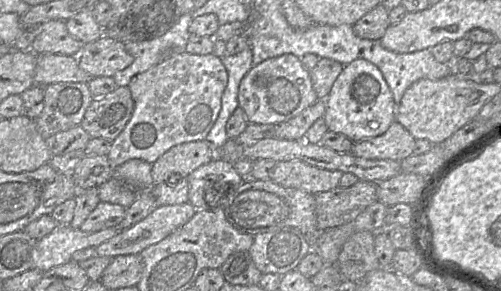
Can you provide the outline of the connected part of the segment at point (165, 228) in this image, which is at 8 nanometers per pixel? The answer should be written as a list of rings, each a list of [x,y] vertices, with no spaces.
[[[190,202],[159,205],[143,220],[120,229],[114,237],[98,245],[96,254],[109,258],[139,255],[145,248],[160,242],[187,223],[196,211]]]

